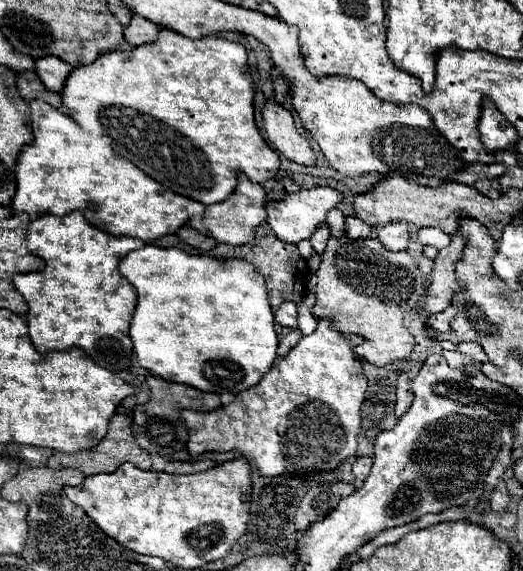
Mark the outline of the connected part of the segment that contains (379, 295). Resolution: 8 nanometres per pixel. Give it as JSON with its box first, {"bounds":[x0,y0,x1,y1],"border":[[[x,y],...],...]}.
{"bounds":[313,237,425,367],"border":[[[329,237],[327,251],[321,255],[317,269],[317,303],[313,315],[331,319],[331,325],[341,333],[357,333],[365,341],[355,347],[355,353],[371,365],[385,367],[393,361],[407,359],[413,351],[413,335],[403,325],[403,315],[419,307],[425,293],[425,277],[407,251],[387,251],[379,239],[349,239]]]}

